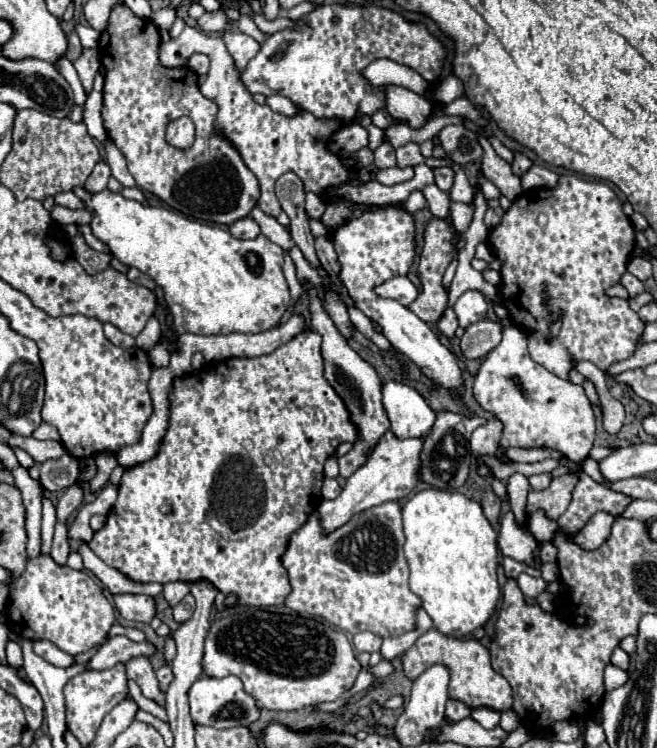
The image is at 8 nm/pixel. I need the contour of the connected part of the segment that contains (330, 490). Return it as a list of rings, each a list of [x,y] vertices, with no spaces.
[[[325,478],[323,480],[323,498],[327,498],[327,500],[337,498],[339,492],[341,492],[341,486],[339,486],[339,482],[335,478]]]

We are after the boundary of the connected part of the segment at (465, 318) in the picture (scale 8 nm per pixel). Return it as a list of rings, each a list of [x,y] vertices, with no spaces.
[[[469,290],[469,292],[465,292],[465,294],[459,296],[459,300],[455,302],[453,310],[455,310],[457,318],[459,318],[459,326],[467,328],[469,324],[479,322],[479,320],[485,318],[485,314],[487,314],[487,302],[485,302],[485,298],[483,298],[481,292]]]

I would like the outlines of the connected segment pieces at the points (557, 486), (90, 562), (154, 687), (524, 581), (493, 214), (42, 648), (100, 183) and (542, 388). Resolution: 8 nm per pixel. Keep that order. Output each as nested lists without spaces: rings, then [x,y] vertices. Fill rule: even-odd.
[[[569,472],[569,474],[555,478],[549,488],[545,488],[541,492],[529,492],[527,514],[537,508],[543,508],[549,518],[557,520],[567,510],[571,498],[573,498],[573,490],[577,486],[577,480],[579,480],[577,474]]]
[[[87,544],[79,546],[79,554],[83,556],[85,568],[89,572],[93,572],[107,588],[111,594],[147,594],[147,596],[157,596],[161,594],[163,586],[161,584],[143,584],[143,582],[133,582],[131,578],[127,578],[123,572],[119,572],[113,566],[107,566],[97,554],[93,554],[93,550]]]
[[[143,656],[133,658],[125,664],[125,668],[127,668],[127,676],[139,684],[145,698],[151,698],[159,706],[165,706],[165,692],[159,688],[157,676],[147,658],[143,658]]]
[[[525,572],[519,574],[517,584],[519,584],[521,592],[523,592],[527,598],[531,598],[531,600],[535,600],[535,598],[545,590],[545,586],[547,586],[547,582],[545,582],[543,578],[535,578],[535,576],[529,576],[529,574],[525,574]]]
[[[499,206],[499,208],[487,208],[487,212],[485,212],[485,226],[489,228],[489,230],[493,230],[495,226],[499,226],[501,224],[501,218],[503,218],[503,208]]]
[[[35,640],[35,642],[33,642],[33,650],[35,650],[37,656],[41,656],[43,660],[47,660],[49,664],[59,666],[59,668],[69,668],[69,666],[75,662],[75,658],[73,658],[71,654],[59,650],[59,648],[57,648],[53,642],[49,642],[49,640]]]
[[[97,162],[91,176],[85,182],[85,188],[89,188],[89,192],[99,192],[101,188],[107,188],[107,180],[111,176],[111,170],[105,162]]]
[[[517,326],[505,328],[503,342],[487,356],[487,360],[481,364],[481,368],[475,376],[475,390],[473,390],[475,398],[481,404],[481,408],[495,414],[503,422],[505,428],[503,428],[501,444],[505,448],[511,448],[511,446],[519,446],[519,448],[549,446],[549,448],[563,452],[569,460],[579,462],[579,460],[587,458],[587,454],[593,446],[593,440],[595,440],[595,415],[592,403],[581,385],[571,384],[569,380],[557,378],[551,372],[547,372],[545,368],[541,368],[541,364],[533,362],[525,344],[527,344],[527,334],[521,332],[521,328],[517,328]],[[511,376],[521,378],[521,384],[527,390],[527,396],[523,396],[517,390],[517,386],[509,380]]]

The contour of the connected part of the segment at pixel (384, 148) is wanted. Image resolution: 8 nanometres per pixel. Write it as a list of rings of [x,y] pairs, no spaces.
[[[383,142],[383,144],[375,150],[375,166],[377,166],[378,170],[396,166],[395,149],[389,142]]]

